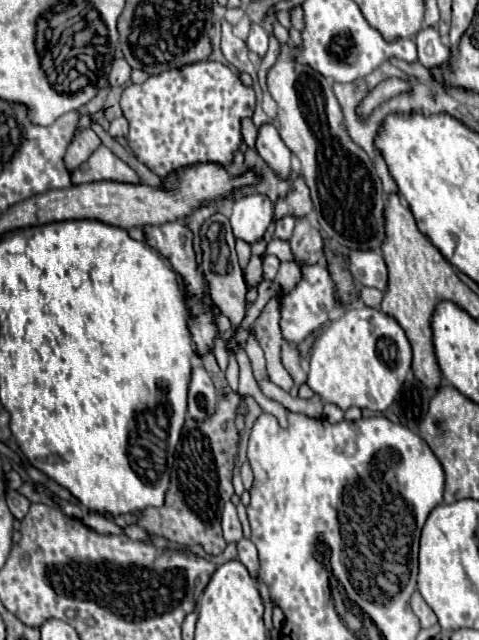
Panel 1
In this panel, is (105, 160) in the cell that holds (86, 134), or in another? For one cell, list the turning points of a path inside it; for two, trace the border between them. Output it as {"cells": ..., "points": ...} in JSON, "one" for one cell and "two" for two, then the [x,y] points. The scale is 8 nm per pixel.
{"cells":"two","points":[[70,172],[77,169],[77,167],[80,167],[84,162],[87,162],[87,159],[89,159],[91,153],[94,153],[102,144]]}

